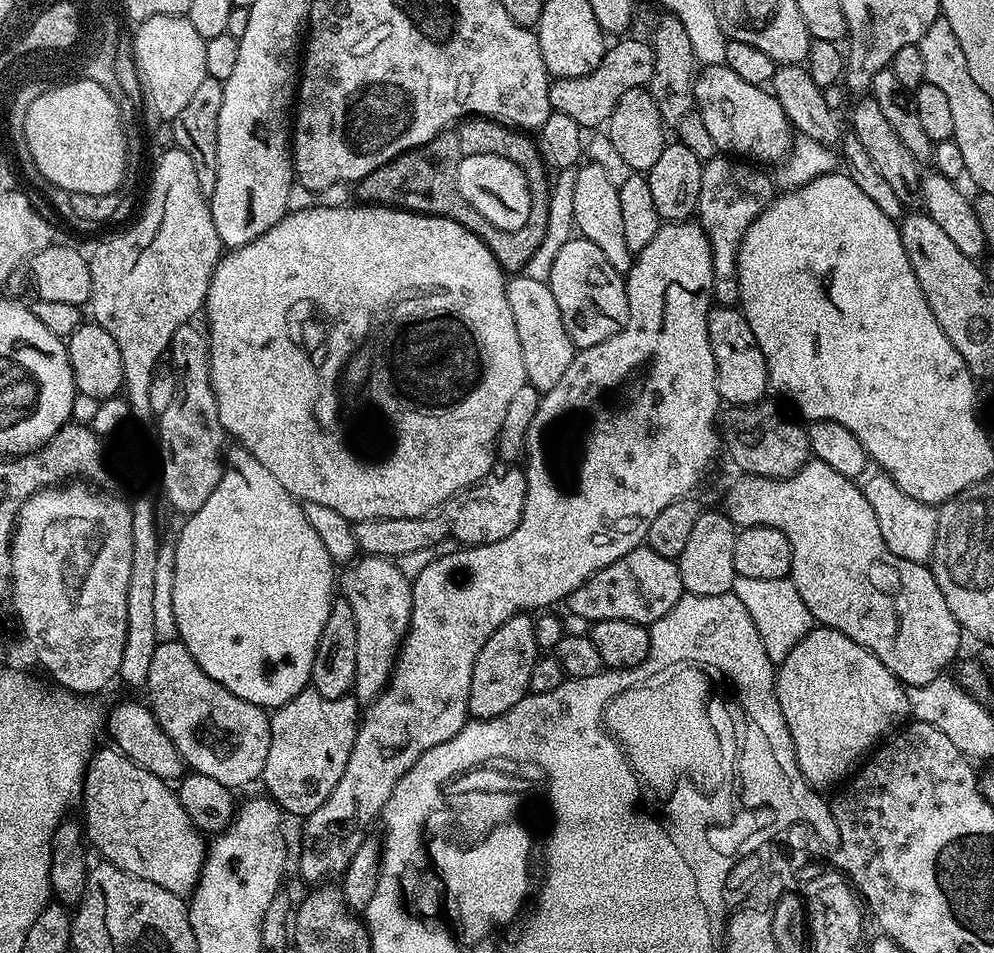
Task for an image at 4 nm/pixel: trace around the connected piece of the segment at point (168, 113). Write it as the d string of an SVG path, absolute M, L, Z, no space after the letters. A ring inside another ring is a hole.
M187 15L155 16L139 21L134 33L133 54L143 85L143 99L164 122L170 122L190 103L202 78L208 76L205 41L190 26Z

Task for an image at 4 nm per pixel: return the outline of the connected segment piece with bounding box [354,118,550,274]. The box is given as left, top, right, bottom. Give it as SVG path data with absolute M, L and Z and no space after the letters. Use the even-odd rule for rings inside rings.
M465 118L454 130L440 132L430 142L398 154L390 162L370 170L362 179L355 181L354 196L365 204L379 204L386 208L403 208L406 212L420 212L424 216L445 216L470 230L488 247L490 254L499 262L506 274L520 274L527 269L530 258L538 251L542 237L546 235L546 222L550 214L550 172L540 157L537 145L527 140L525 133L505 126L491 118ZM474 154L498 154L514 162L530 178L532 205L530 218L518 230L498 230L462 194L456 185L456 167L463 156Z

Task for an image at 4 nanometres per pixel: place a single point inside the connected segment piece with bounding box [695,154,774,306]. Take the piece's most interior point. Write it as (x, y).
(732, 194)

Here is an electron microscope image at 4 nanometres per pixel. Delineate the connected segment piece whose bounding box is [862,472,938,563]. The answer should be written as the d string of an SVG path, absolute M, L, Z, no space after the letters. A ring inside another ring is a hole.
M876 472L863 483L864 497L874 509L874 516L882 533L883 541L892 554L916 563L927 563L932 556L934 538L937 537L938 510L931 504L911 498L902 491L892 476L885 472Z

